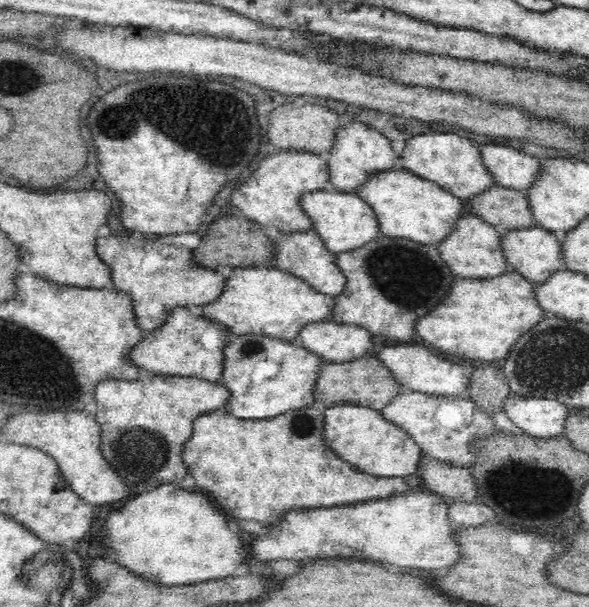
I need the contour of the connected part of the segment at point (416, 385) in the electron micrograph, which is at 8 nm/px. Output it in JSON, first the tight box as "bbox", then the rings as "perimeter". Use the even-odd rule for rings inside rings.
{"bbox":[376,346,469,397],"perimeter":[[[386,346],[384,350],[380,350],[376,358],[390,370],[401,390],[436,396],[460,397],[464,395],[464,388],[469,384],[468,376],[464,373],[464,368],[458,361],[444,358],[444,356],[438,358],[428,348],[422,348],[422,346]]]}

